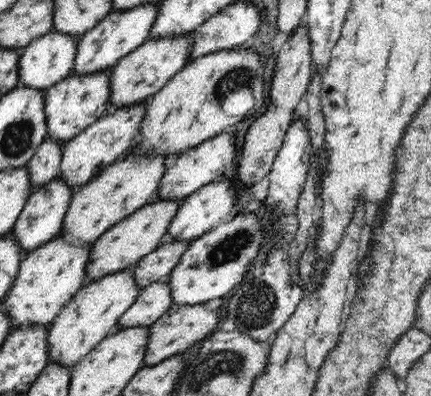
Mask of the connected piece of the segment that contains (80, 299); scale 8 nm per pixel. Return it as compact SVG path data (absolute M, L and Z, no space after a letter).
M133 268L112 272L87 281L58 312L49 328L49 361L63 363L72 368L91 352L106 336L117 328L121 316L137 301L142 292Z

